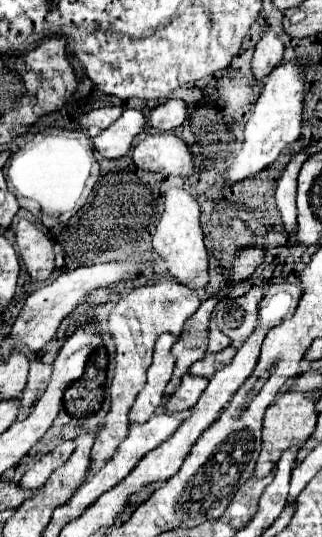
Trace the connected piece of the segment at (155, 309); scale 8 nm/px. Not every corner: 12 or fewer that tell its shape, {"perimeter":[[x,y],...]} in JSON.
{"perimeter":[[174,281],[132,289],[108,321],[116,343],[112,409],[88,479],[128,435],[154,341],[200,307]]}

